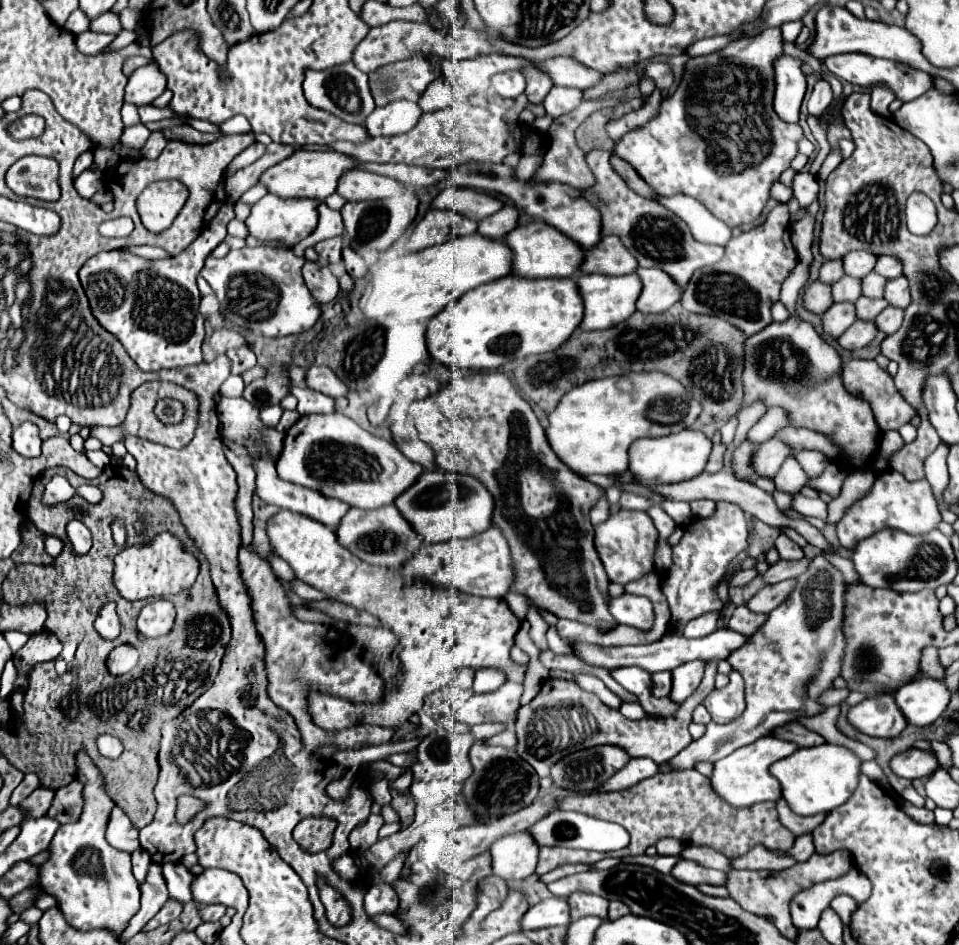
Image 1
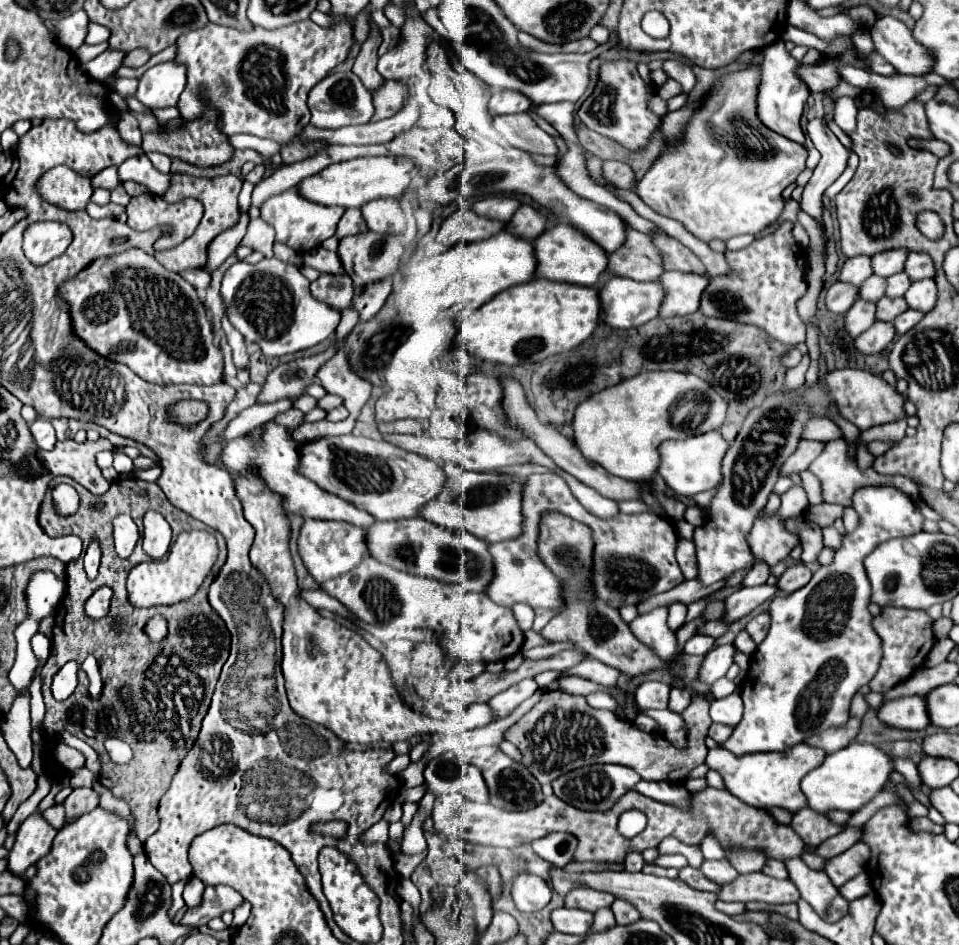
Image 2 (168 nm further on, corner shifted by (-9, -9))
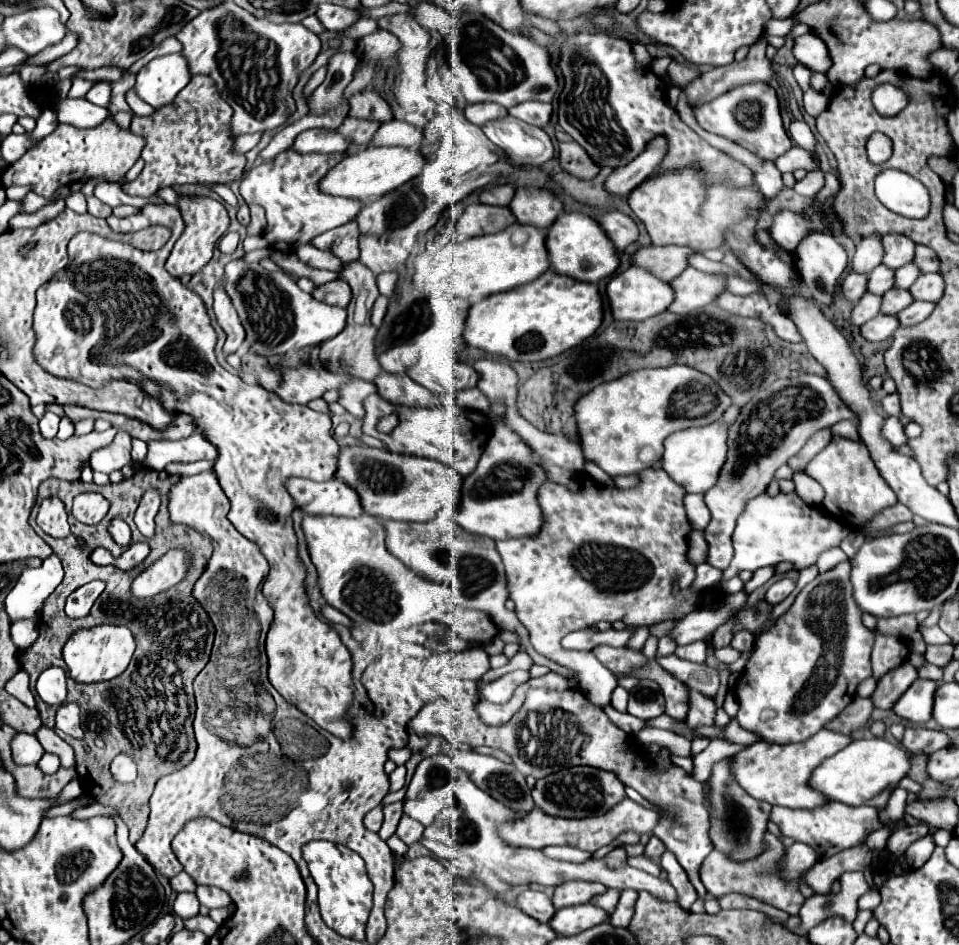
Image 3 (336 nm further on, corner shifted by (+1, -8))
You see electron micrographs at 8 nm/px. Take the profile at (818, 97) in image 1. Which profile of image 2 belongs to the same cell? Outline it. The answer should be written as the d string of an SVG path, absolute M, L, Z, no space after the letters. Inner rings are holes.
M815 118L807 124L807 134L815 148L821 152L821 160L813 170L809 184L805 186L801 208L821 222L821 196L827 186L831 186L839 174L847 166L849 150L837 140L837 136L829 130L825 118Z

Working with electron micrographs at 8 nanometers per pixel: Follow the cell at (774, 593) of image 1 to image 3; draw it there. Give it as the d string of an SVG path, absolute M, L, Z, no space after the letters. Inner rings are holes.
M741 631L741 633L735 633L735 635L733 635L731 647L733 647L735 651L747 651L747 649L751 649L751 645L753 645L753 633Z

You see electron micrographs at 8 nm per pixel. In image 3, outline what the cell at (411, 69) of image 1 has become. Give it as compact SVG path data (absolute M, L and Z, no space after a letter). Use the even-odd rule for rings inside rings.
M345 119L345 123L337 131L343 137L347 137L351 141L351 145L361 145L361 143L367 143L371 139L371 135L375 135L377 129L379 129L379 123L375 123L375 121Z

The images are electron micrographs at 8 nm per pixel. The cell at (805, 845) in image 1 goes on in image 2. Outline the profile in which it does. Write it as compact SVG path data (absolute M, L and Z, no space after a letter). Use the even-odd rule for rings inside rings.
M845 828L845 832L831 836L825 842L821 842L819 846L815 846L813 854L821 856L821 858L833 858L833 856L845 852L855 842L859 842L859 838L861 838L861 828Z

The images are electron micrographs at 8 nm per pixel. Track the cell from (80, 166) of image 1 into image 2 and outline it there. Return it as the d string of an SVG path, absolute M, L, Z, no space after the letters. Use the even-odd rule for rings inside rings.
M56 166L35 182L35 192L63 210L83 210L93 188L89 176L81 176L67 166Z

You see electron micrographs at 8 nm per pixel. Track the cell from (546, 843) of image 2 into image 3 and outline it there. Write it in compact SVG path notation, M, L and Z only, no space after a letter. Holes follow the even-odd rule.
M545 847L543 853L551 859L571 861L571 863L583 863L583 861L591 859L589 851L581 851L581 849L575 849L575 847Z

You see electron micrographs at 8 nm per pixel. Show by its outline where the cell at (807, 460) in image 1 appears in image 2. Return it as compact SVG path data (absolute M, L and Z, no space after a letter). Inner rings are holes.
M831 440L831 442L827 442L825 450L811 462L809 472L813 472L819 478L825 502L833 502L833 504L841 504L841 506L851 506L851 496L853 496L853 492L857 488L861 488L861 486L879 486L879 484L891 484L891 486L901 488L903 492L907 492L907 496L911 496L915 502L919 500L917 484L911 482L905 476L881 476L881 474L875 474L873 468L869 468L867 472L861 472L855 462L847 460L847 442L845 440Z

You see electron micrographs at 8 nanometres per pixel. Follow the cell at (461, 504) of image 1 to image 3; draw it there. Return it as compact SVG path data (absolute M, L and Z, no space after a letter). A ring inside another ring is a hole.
M497 423L479 467L463 479L461 507L453 519L465 531L491 537L495 541L537 535L545 523L537 501L537 491L547 481L547 471L539 465L529 445L513 429Z

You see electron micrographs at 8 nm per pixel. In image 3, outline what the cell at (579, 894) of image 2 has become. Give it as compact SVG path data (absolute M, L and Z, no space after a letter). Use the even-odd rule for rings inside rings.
M565 881L555 887L553 905L557 909L563 909L563 907L571 907L571 905L589 903L591 897L601 895L603 891L607 891L607 887L601 883L595 883L595 881Z

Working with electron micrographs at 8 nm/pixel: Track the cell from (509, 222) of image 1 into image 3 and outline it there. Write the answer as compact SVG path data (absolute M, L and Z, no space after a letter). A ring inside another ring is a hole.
M517 187L513 201L509 203L509 209L517 217L519 223L535 225L539 229L551 227L557 215L563 209L561 199L549 191L539 187Z

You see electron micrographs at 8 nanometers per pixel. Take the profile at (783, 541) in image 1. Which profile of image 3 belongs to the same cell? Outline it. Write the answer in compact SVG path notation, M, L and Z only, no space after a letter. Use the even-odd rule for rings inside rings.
M779 579L779 581L775 581L775 583L767 589L765 599L767 599L767 603L777 605L777 603L781 603L793 589L795 589L795 581L791 581L791 579Z

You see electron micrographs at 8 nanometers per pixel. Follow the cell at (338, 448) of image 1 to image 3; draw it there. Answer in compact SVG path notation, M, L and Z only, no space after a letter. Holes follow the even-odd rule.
M363 445L341 449L335 477L351 485L359 493L365 513L375 515L381 521L433 521L441 509L449 507L451 511L457 511L461 503L463 477L455 469L439 461L395 455L383 449Z

